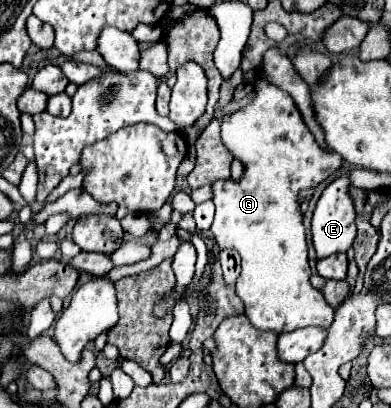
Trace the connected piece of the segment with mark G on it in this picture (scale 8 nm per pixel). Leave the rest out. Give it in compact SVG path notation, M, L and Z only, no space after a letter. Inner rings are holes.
M264 73L256 77L256 95L252 103L222 119L222 141L232 151L232 155L244 163L244 177L240 181L228 179L212 185L216 217L210 231L214 233L214 239L220 247L236 249L242 257L242 273L236 281L236 293L244 301L250 323L256 329L272 329L276 333L310 325L328 329L334 319L334 309L324 303L324 297L308 281L310 265L306 253L306 231L298 207L298 191L322 183L342 165L342 157L322 149L316 143L314 135L308 131L308 127L304 127L292 97L268 83Z

